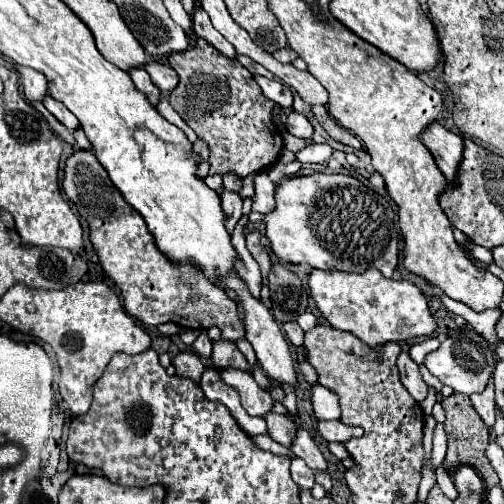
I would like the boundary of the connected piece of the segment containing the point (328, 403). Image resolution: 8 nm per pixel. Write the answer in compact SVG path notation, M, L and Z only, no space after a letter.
M321 385L311 387L311 403L313 403L313 413L317 419L339 419L339 399L335 393Z

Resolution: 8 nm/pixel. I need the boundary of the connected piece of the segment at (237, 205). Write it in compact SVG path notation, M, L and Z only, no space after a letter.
M223 189L221 191L221 205L223 205L225 215L227 215L225 227L229 229L229 235L233 235L233 229L235 229L237 221L241 219L241 205L243 205L243 201L241 201L241 197L237 193Z

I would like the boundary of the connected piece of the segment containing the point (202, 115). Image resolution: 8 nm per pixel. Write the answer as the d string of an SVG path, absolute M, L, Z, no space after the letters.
M197 39L187 51L169 55L169 65L179 75L179 85L169 93L169 103L207 143L209 175L235 173L243 179L277 163L283 139L271 119L273 101L261 93L253 75L237 59L227 59L207 41Z

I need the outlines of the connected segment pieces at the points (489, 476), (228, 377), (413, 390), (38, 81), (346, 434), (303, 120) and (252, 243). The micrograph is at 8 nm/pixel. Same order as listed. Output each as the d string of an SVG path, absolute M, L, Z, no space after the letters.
M453 393L451 397L445 397L441 401L443 409L445 409L445 433L447 433L447 457L445 457L445 471L455 471L459 465L469 465L475 467L475 471L481 475L481 479L485 481L487 491L491 487L495 487L499 483L497 473L493 471L493 467L489 465L489 459L485 457L485 447L489 443L489 429L485 429L485 423L481 421L479 413L473 409L471 401L467 395L461 393Z
M225 369L221 371L223 379L227 381L227 385L235 387L241 395L241 405L245 407L245 411L249 415L259 415L265 417L265 413L269 413L273 409L273 399L269 395L269 391L261 389L251 373L245 371L237 371L237 369Z
M401 353L399 359L397 359L397 367L399 367L399 373L401 373L401 381L405 385L405 389L411 393L411 397L421 403L425 397L427 397L427 383L423 381L421 377L421 371L419 371L419 365L409 357L409 353Z
M15 67L17 73L21 75L21 85L23 85L23 95L27 101L43 101L47 95L47 81L41 73L29 69L29 67Z
M317 421L317 431L325 441L339 441L339 443L345 443L351 437L363 435L363 429L347 427L341 421Z
M291 111L289 117L287 117L287 131L295 137L301 137L301 139L309 139L313 135L313 125L311 121L299 113L299 111Z
M251 231L251 233L247 235L247 249L249 249L249 253L253 255L253 259L259 263L259 267L261 267L261 275L267 279L271 261L269 261L269 253L265 251L261 239L263 239L263 235L261 235L259 231Z

